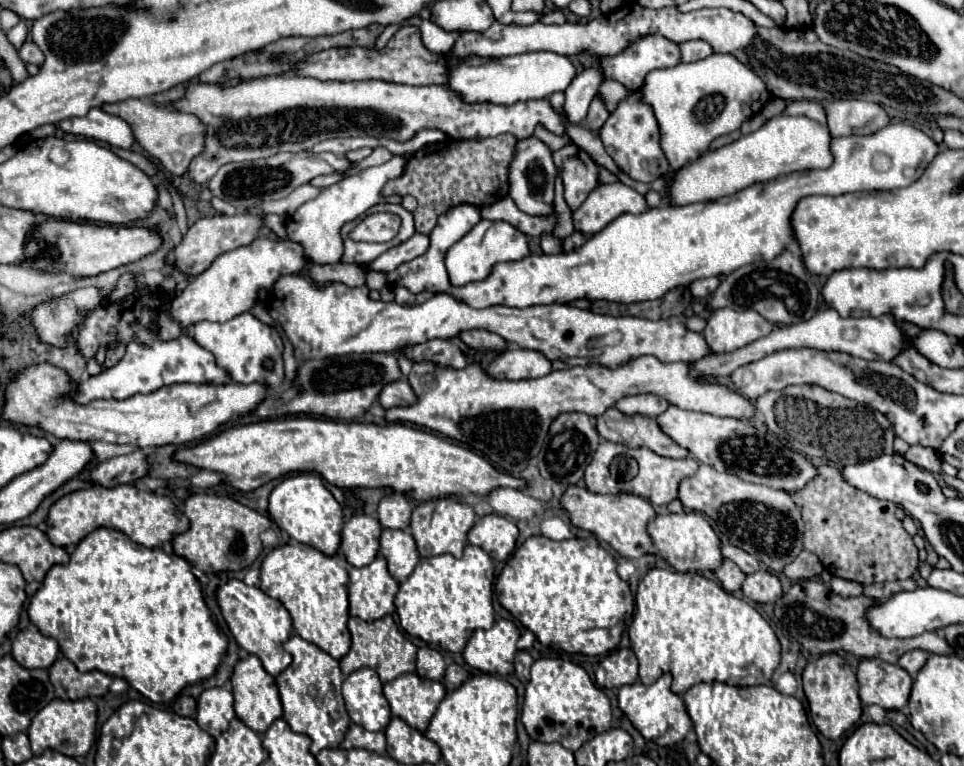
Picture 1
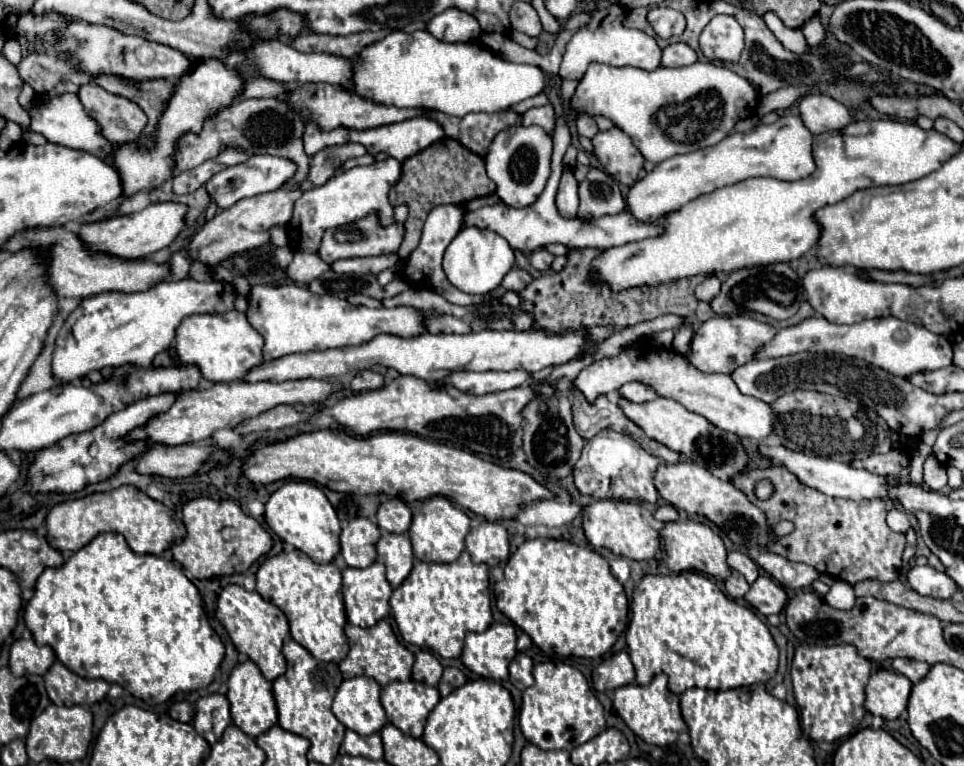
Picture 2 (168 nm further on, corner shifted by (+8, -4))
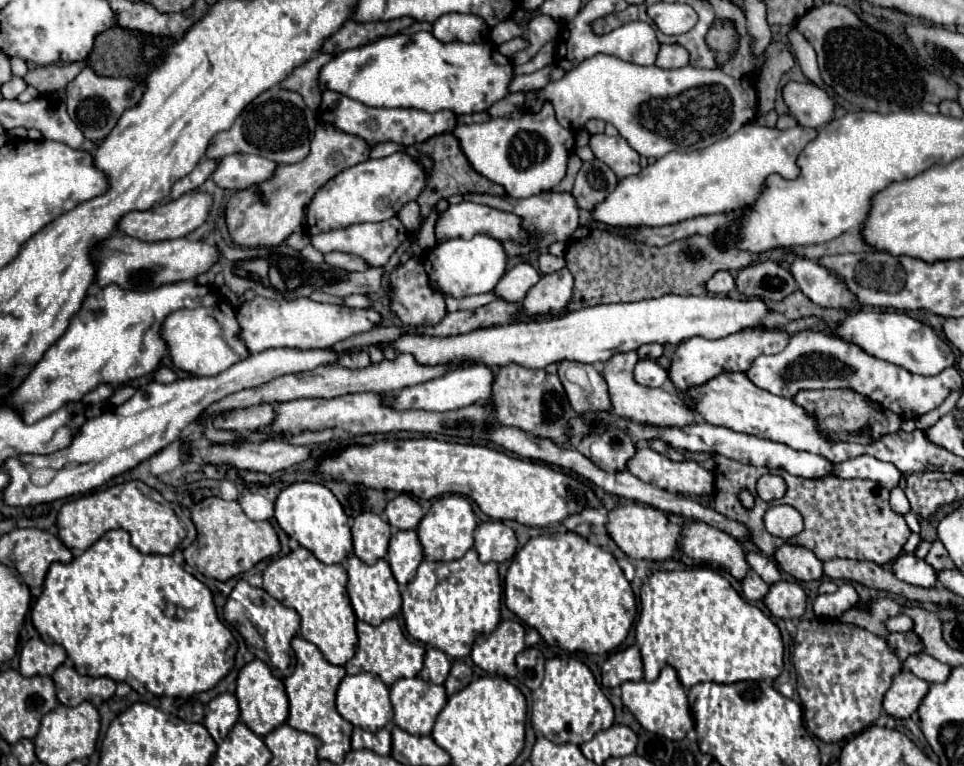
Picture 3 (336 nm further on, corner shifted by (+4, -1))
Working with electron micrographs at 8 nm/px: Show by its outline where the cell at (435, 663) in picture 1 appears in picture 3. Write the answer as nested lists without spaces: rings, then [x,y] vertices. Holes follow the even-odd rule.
[[[430,647],[430,649],[426,649],[426,655],[424,655],[424,667],[428,669],[430,683],[442,685],[450,671],[450,659],[440,649]]]

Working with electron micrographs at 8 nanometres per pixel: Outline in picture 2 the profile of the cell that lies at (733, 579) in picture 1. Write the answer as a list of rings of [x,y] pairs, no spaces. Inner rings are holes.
[[[732,572],[732,576],[724,580],[724,586],[726,586],[726,590],[728,590],[728,594],[730,594],[732,598],[744,598],[746,592],[750,590],[750,584],[748,584],[746,578],[742,578],[742,574],[738,574],[738,572]]]

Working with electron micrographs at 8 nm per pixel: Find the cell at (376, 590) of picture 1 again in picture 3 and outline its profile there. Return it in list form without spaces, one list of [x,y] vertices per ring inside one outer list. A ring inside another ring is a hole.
[[[352,555],[348,559],[348,597],[350,597],[356,617],[374,627],[378,627],[384,619],[394,617],[402,607],[398,583],[392,577],[392,571],[390,571],[390,565],[386,563],[386,559],[378,559],[374,565],[366,565],[358,557]]]

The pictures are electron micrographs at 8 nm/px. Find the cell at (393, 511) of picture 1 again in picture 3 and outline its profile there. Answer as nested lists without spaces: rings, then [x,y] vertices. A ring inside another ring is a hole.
[[[398,495],[394,497],[386,509],[386,519],[396,529],[416,529],[416,525],[422,519],[422,507],[410,497],[410,495]]]

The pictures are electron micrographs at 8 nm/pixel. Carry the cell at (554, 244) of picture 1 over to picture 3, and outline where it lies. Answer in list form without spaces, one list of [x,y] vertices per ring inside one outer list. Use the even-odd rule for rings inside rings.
[[[542,253],[538,257],[538,265],[540,265],[540,271],[546,275],[546,273],[554,273],[554,271],[562,269],[566,263],[564,263],[564,257],[556,257],[556,255],[550,255],[550,253]]]

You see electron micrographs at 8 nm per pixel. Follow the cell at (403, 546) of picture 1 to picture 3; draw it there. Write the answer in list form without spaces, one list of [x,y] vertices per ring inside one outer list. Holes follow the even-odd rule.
[[[394,531],[388,547],[388,563],[394,573],[394,579],[400,585],[406,585],[414,579],[416,569],[422,561],[422,547],[416,531]]]

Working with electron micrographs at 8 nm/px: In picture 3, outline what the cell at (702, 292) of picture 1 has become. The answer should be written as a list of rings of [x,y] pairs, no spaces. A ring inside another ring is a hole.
[[[718,271],[708,283],[706,283],[708,293],[712,295],[728,295],[734,289],[734,277],[728,271]]]

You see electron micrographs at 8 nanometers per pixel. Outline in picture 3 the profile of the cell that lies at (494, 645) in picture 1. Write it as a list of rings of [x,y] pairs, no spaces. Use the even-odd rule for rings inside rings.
[[[502,621],[490,635],[478,635],[472,645],[472,661],[500,677],[514,677],[514,657],[524,649],[524,627],[516,621]]]

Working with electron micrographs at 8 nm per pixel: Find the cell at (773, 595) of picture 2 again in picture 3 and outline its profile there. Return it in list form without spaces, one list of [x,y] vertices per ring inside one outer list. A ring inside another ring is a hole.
[[[778,581],[770,585],[764,603],[774,617],[798,619],[804,615],[806,609],[806,593],[794,581]]]

